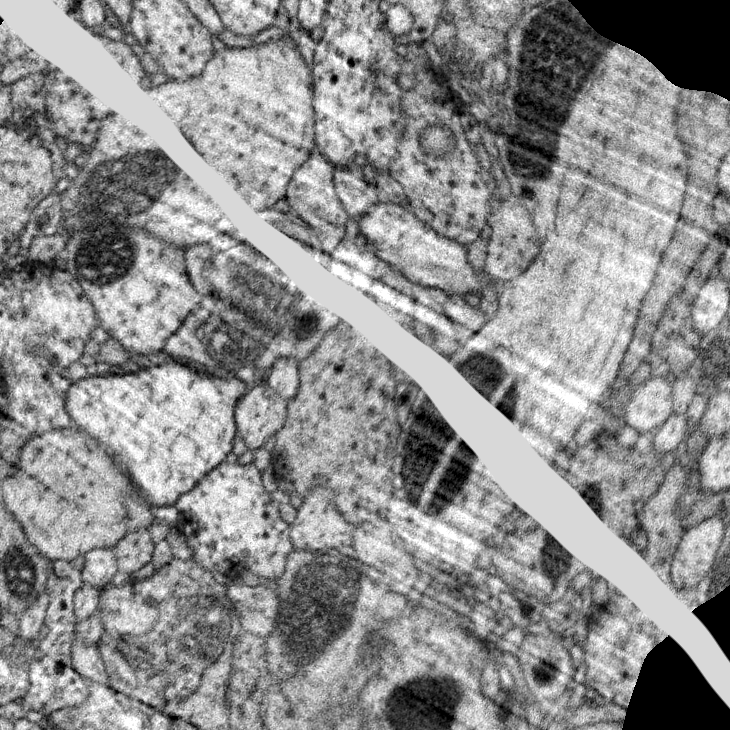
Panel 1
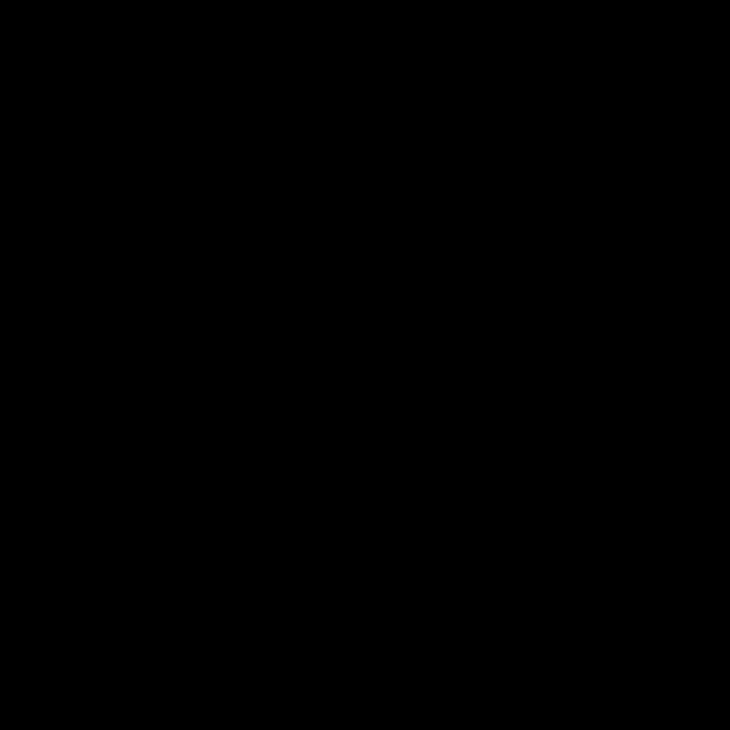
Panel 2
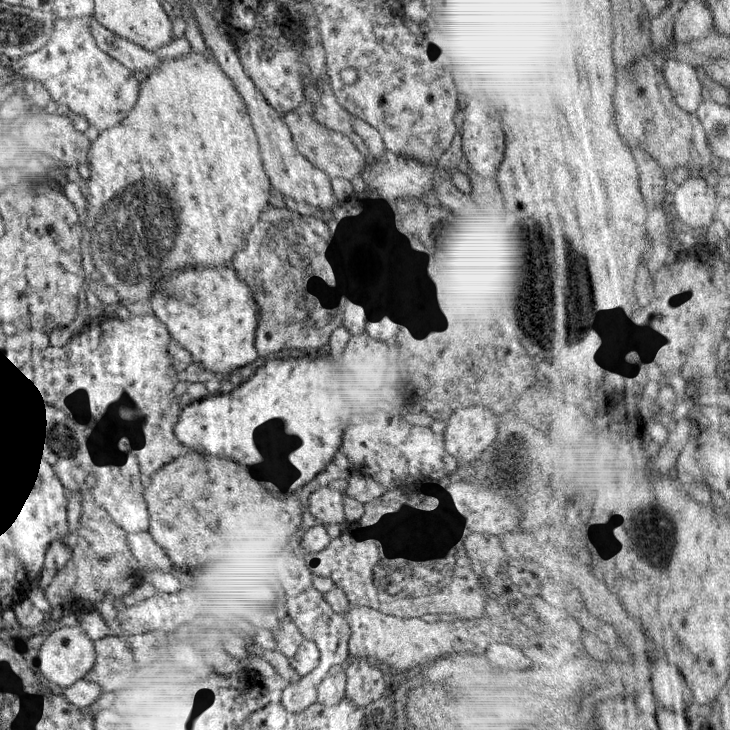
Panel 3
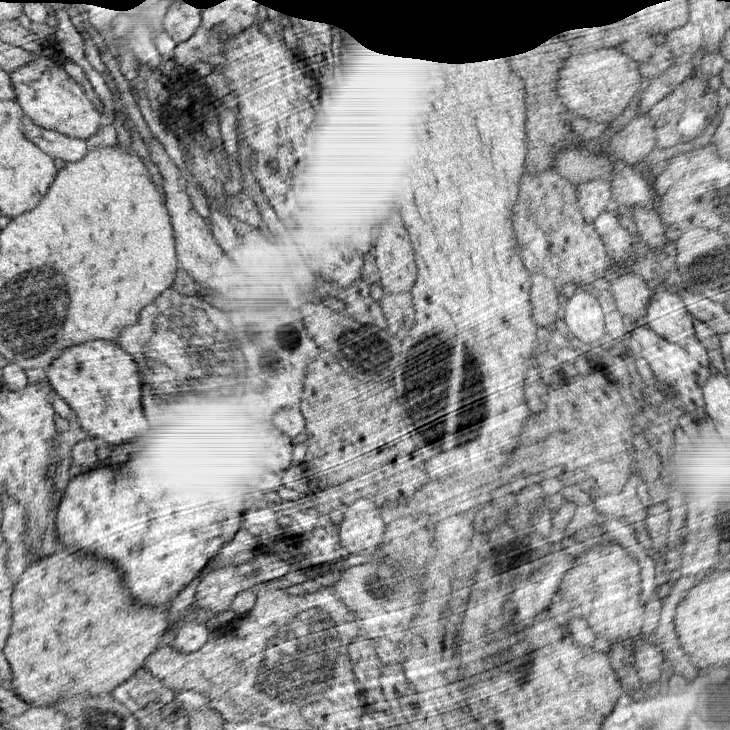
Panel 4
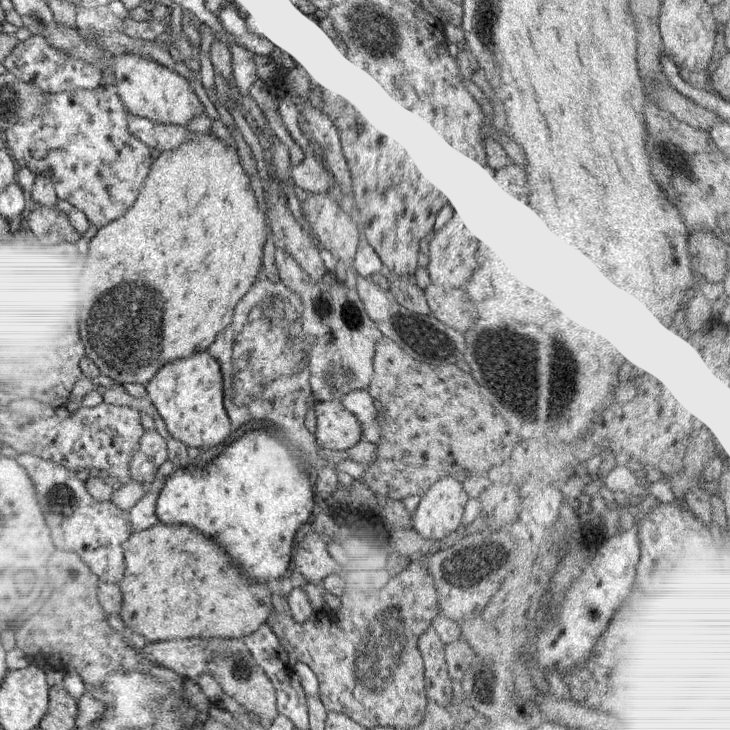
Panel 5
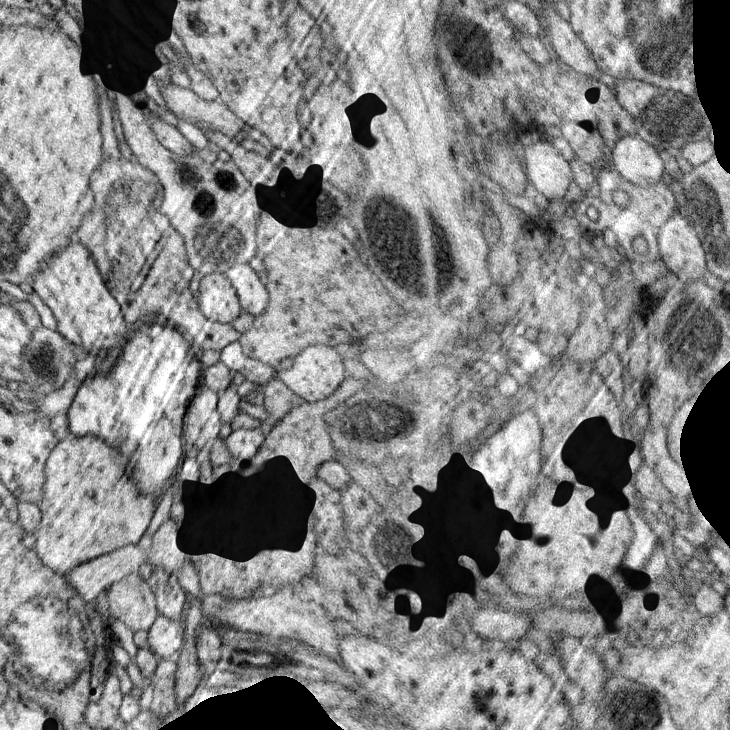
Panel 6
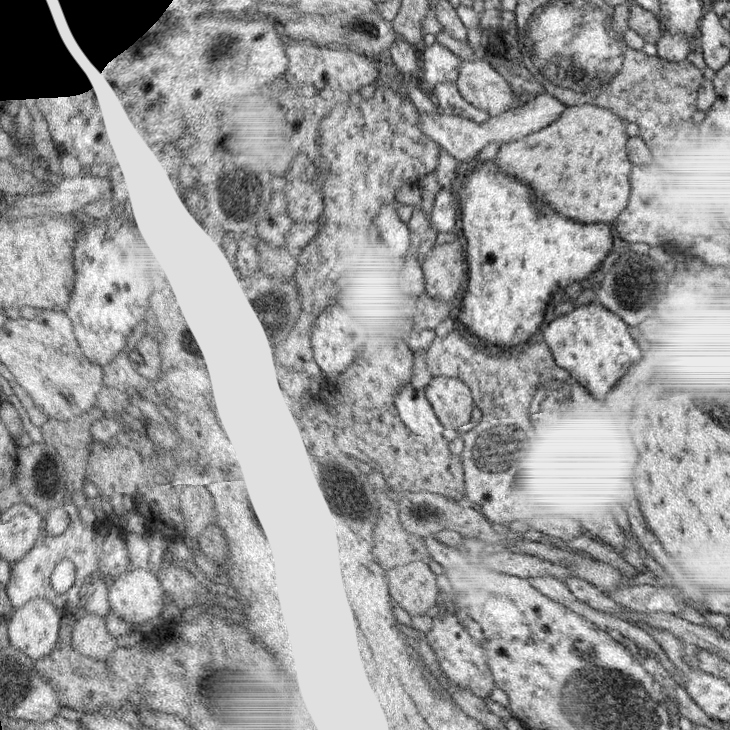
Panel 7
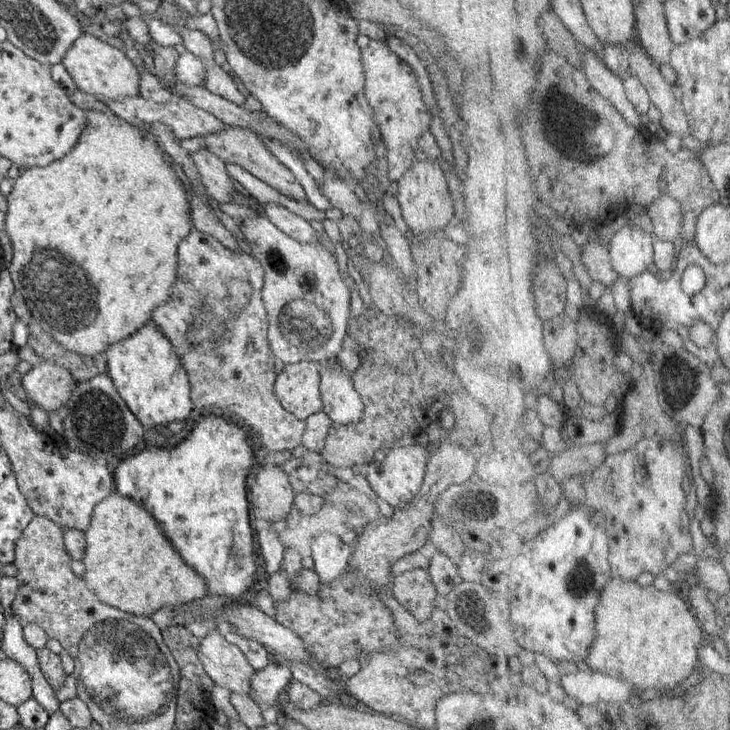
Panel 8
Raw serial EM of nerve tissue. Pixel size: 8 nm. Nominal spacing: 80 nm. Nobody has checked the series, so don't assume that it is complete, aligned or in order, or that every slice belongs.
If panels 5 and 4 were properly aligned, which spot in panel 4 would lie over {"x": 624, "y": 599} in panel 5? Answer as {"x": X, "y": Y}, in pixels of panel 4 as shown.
{"x": 532, "y": 639}

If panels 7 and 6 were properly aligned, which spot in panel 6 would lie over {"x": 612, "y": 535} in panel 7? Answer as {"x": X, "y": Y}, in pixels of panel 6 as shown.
{"x": 131, "y": 114}

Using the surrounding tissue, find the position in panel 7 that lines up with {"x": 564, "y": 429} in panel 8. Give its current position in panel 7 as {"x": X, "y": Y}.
{"x": 150, "y": 424}

